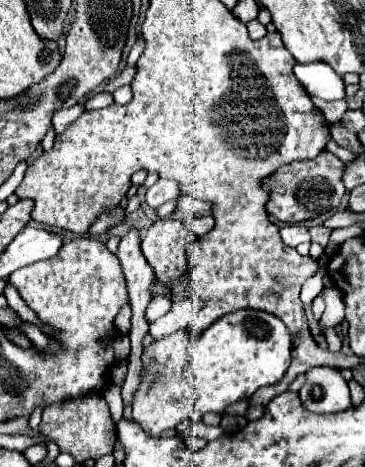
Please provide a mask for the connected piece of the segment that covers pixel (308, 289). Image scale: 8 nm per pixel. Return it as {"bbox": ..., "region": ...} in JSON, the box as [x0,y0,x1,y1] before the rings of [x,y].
{"bbox":[300,270,325,305],"region":[[[320,270],[304,282],[300,293],[300,299],[304,305],[311,305],[314,298],[322,291],[322,279],[325,274],[325,270]]]}

